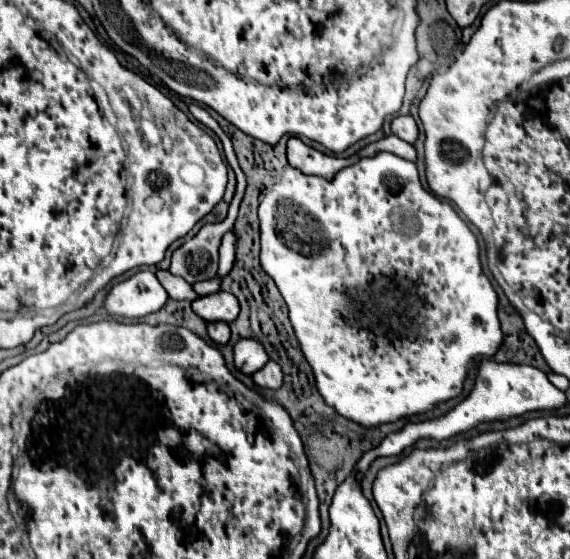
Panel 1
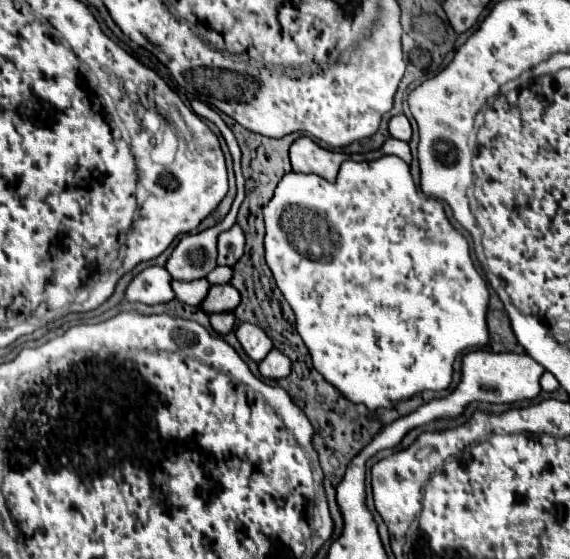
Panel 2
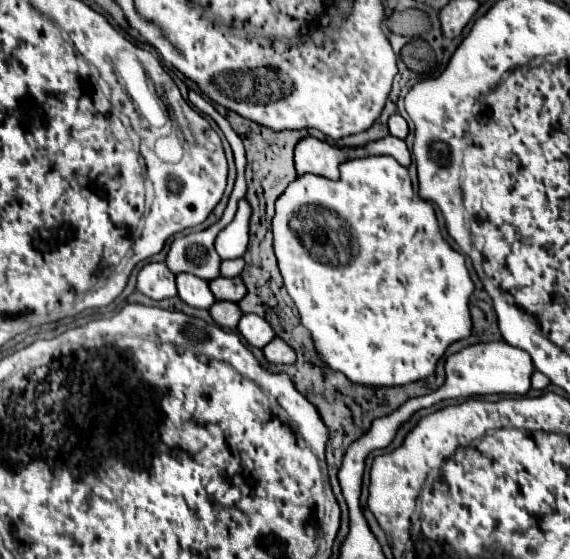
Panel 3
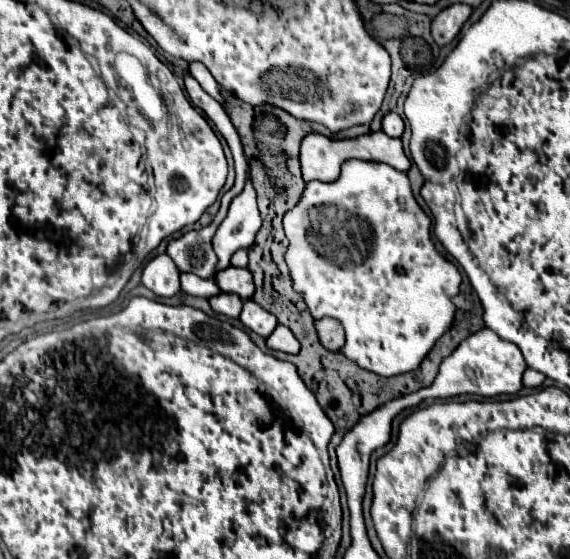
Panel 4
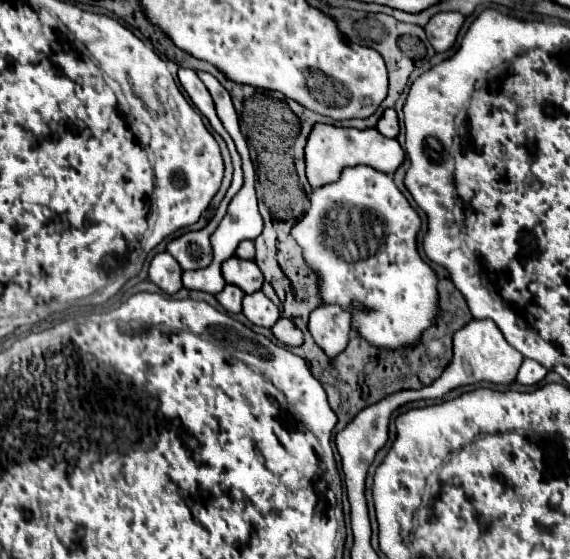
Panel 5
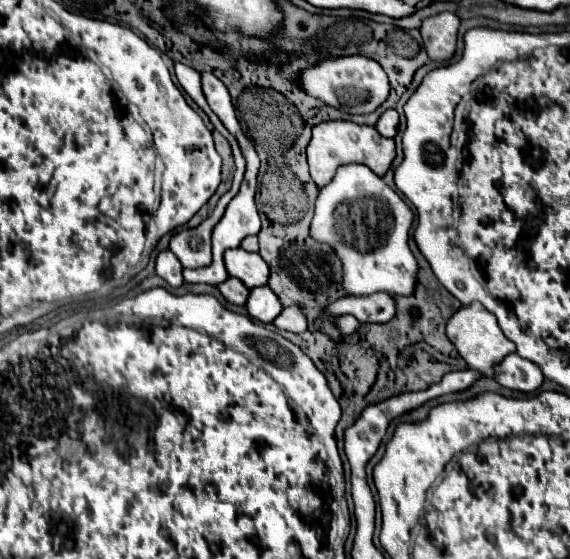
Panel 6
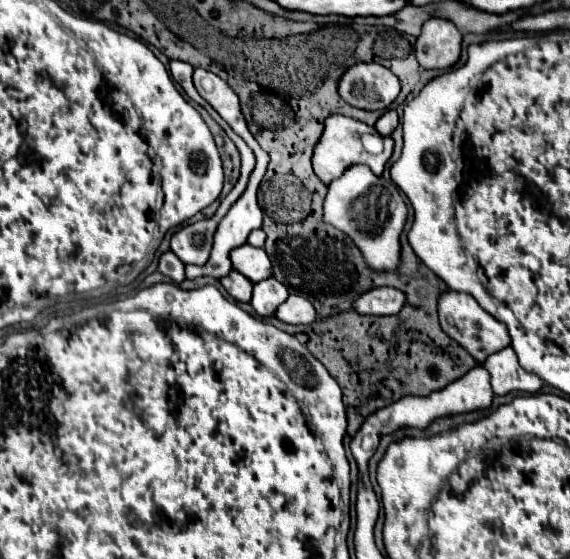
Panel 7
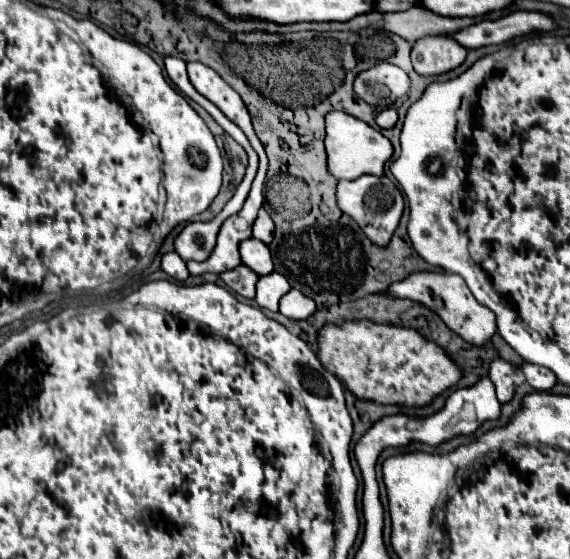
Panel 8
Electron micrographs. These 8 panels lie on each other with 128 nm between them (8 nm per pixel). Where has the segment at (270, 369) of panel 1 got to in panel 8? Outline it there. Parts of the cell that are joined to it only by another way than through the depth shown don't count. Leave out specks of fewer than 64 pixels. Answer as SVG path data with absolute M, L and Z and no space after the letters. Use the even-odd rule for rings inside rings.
M294 288L280 300L280 312L292 320L306 320L314 312L314 308L314 300Z

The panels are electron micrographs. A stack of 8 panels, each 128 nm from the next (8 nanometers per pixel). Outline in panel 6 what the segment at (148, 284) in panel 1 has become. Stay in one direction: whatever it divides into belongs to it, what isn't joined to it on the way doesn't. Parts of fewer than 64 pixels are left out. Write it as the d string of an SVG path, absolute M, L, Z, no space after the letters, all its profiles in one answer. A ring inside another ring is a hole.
M164 250L156 258L156 274L164 278L170 286L178 288L184 284L182 280L182 264L176 260L176 256L170 250Z

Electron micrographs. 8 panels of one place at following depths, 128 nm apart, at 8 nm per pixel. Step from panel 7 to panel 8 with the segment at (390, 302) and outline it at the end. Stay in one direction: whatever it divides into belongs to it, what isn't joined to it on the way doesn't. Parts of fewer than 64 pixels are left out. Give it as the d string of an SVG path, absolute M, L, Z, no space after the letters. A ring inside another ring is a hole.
M412 272L402 282L390 286L390 296L402 296L402 298L422 302L424 306L434 310L446 322L446 326L450 330L454 330L456 334L460 334L466 342L470 342L474 346L486 344L492 338L492 334L496 332L494 314L472 296L464 278L458 274L452 274L452 272Z

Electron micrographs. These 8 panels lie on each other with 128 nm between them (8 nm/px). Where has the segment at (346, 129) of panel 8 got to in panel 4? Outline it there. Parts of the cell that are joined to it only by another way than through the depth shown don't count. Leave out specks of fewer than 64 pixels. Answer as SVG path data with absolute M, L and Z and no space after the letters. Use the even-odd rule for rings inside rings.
M310 132L302 140L302 150L300 150L300 164L302 164L304 182L310 182L310 180L334 182L340 176L340 166L352 158L368 160L368 162L384 162L384 164L388 164L400 172L406 172L410 168L410 160L406 158L406 154L402 150L400 138L390 138L384 132L370 132L364 136L342 138L342 140L334 140L334 138L328 138L324 134Z

